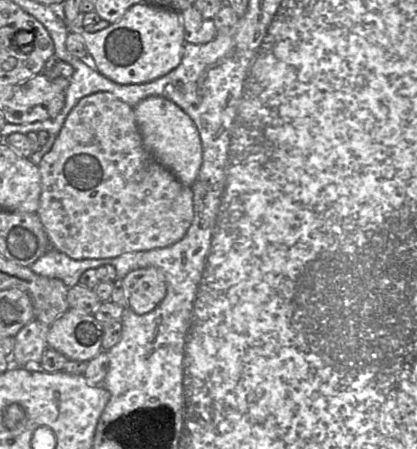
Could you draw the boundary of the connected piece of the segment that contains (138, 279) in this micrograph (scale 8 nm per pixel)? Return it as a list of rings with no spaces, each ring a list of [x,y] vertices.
[[[156,267],[129,272],[123,279],[127,306],[136,314],[153,311],[166,297],[166,281]]]

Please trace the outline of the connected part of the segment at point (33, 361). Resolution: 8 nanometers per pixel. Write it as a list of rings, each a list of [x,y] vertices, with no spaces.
[[[33,319],[14,337],[12,367],[38,366],[47,346],[49,326]]]

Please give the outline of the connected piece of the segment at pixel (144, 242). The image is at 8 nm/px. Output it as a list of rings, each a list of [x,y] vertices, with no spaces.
[[[96,92],[83,97],[67,115],[51,150],[39,164],[41,178],[40,205],[37,211],[53,248],[74,260],[115,258],[130,252],[165,248],[180,241],[193,220],[192,188],[182,184],[167,168],[152,159],[145,150],[134,108],[110,92]]]

